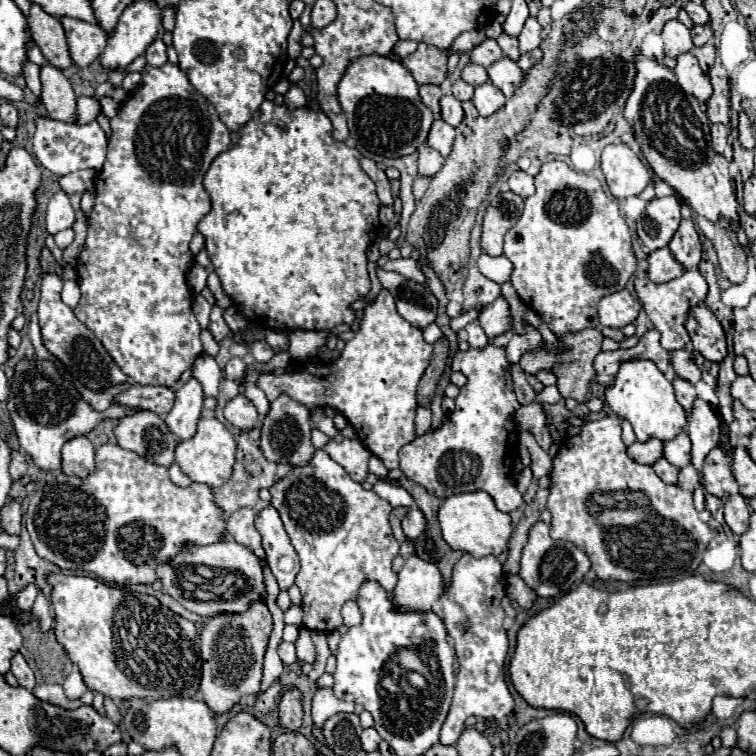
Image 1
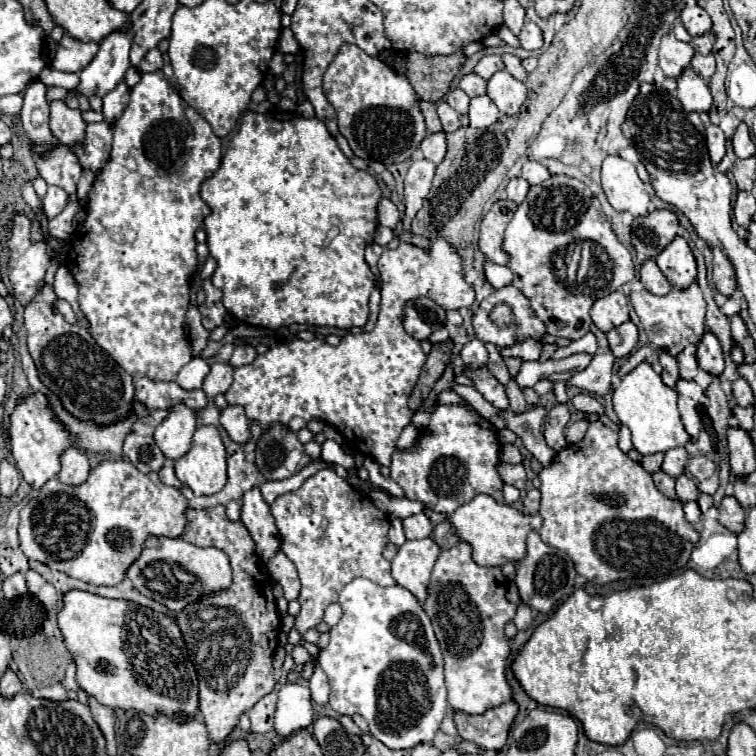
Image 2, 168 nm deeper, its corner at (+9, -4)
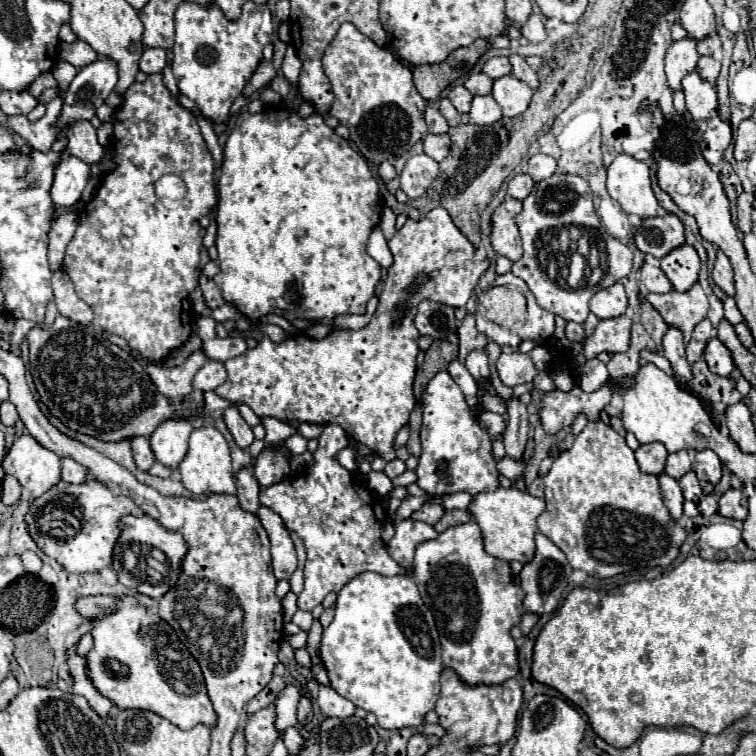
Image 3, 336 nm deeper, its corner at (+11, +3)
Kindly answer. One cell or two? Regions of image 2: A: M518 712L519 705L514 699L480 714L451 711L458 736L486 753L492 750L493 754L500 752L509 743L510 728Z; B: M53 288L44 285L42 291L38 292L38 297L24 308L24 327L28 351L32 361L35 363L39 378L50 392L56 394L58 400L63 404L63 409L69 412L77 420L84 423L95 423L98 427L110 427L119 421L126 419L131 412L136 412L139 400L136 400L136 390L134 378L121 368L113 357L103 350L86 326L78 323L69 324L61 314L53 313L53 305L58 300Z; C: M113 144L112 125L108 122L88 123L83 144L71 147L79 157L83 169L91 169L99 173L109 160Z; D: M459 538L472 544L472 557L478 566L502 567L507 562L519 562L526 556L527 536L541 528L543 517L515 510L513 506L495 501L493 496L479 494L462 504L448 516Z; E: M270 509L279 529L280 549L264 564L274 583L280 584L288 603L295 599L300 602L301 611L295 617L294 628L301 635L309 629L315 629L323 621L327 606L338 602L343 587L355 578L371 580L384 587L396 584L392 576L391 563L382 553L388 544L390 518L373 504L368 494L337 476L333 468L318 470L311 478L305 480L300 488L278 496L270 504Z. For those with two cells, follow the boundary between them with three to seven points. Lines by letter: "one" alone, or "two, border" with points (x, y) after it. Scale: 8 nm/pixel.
A: one
B: one
C: one
D: one
E: two, border (280, 548), (296, 568), (300, 584), (298, 598)

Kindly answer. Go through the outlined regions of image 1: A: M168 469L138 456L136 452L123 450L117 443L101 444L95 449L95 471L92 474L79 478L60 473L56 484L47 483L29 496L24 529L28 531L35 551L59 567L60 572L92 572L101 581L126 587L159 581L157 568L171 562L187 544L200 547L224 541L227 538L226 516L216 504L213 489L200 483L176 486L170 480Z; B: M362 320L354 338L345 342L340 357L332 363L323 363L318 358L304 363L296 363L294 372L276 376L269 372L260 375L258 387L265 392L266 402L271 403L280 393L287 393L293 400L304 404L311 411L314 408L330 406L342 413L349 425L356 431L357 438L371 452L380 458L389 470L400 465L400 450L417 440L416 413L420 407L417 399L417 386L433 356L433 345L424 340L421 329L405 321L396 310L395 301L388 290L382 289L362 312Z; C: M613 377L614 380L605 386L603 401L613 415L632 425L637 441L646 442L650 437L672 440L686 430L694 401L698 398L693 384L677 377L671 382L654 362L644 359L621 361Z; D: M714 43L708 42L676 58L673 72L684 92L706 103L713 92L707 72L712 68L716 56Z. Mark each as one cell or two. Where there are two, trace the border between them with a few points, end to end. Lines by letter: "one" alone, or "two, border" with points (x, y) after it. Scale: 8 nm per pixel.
A: one
B: one
C: two, border (672, 382), (675, 399), (684, 410), (685, 416), (688, 419)
D: two, border (691, 51), (698, 65), (706, 73)

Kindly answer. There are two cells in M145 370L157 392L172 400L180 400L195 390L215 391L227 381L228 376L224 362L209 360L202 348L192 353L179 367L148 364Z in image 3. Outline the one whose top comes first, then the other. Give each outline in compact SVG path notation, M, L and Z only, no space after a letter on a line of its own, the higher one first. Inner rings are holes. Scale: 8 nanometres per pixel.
M200 348L190 355L179 367L162 367L157 365L146 365L145 370L152 384L156 386L157 392L163 397L172 400L180 400L186 395L192 394L193 378L198 369L210 361L205 352Z
M210 360L198 369L193 378L193 389L196 391L215 391L219 385L227 381L225 364L222 361Z

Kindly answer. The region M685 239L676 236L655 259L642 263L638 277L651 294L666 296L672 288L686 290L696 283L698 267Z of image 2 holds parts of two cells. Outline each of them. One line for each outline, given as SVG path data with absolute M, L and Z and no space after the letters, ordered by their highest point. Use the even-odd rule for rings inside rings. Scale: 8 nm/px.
M676 236L654 259L671 287L678 290L690 288L691 284L696 283L698 276L695 256L685 239L683 236Z
M649 259L642 263L640 271L638 272L644 287L657 296L666 296L672 290L671 284L668 283L667 278L663 272L659 270L656 260Z

